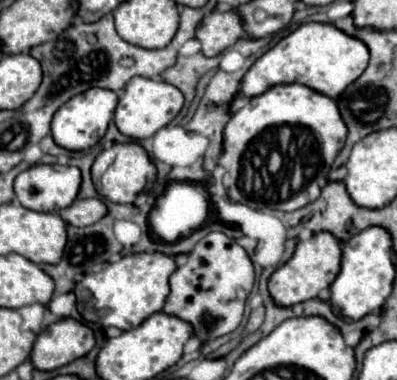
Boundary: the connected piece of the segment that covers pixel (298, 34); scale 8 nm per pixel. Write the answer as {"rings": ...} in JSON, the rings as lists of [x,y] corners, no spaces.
{"rings":[[[306,23],[292,31],[288,37],[280,39],[272,49],[268,49],[256,63],[246,71],[238,97],[256,97],[278,83],[302,83],[326,97],[336,99],[350,83],[354,83],[368,65],[368,47],[342,33],[328,23]]]}

